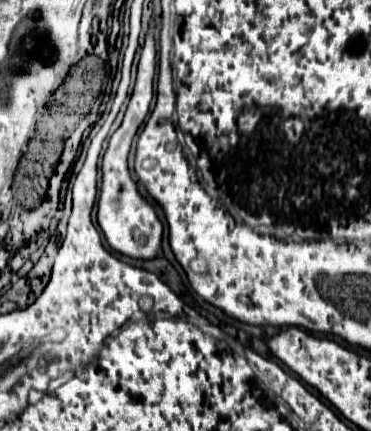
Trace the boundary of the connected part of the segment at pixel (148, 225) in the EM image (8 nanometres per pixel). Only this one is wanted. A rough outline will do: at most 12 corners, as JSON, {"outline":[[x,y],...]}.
{"outline":[[150,22],[126,116],[102,160],[97,219],[108,246],[152,260],[162,222],[128,170],[154,96]]}

